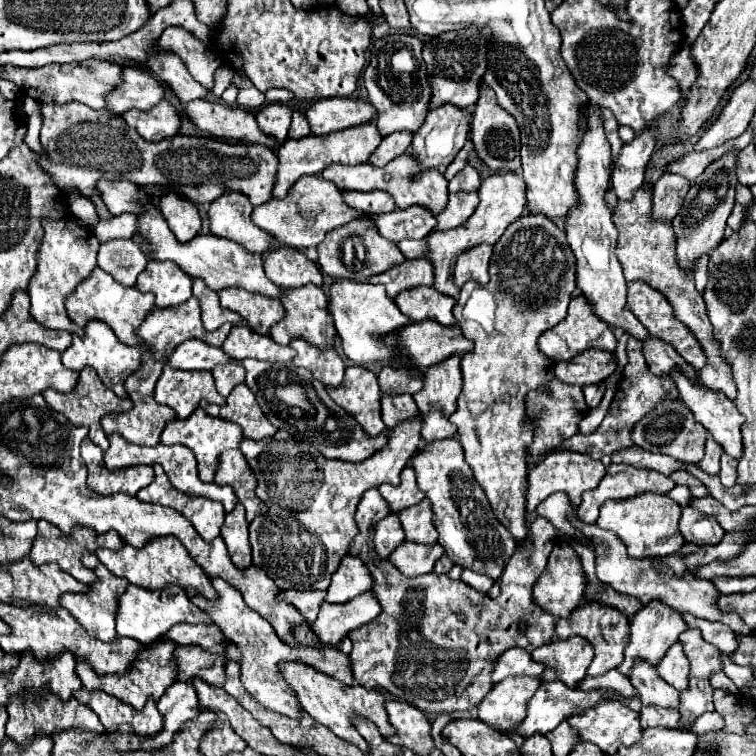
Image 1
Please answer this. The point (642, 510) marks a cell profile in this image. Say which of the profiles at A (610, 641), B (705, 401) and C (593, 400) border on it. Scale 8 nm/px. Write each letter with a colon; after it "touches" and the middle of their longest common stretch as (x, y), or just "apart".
A: apart
B: apart
C: apart

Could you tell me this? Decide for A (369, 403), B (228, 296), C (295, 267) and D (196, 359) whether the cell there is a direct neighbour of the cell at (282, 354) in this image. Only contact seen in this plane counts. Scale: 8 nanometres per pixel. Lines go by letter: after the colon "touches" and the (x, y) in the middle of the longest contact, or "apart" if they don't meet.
A: apart
B: touches (255, 331)
C: apart
D: touches (227, 354)

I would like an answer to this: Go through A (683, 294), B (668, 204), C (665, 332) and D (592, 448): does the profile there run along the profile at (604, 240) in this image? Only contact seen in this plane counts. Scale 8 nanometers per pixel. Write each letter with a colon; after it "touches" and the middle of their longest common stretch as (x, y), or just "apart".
A: touches (616, 245)
B: apart
C: touches (633, 313)
D: touches (637, 339)

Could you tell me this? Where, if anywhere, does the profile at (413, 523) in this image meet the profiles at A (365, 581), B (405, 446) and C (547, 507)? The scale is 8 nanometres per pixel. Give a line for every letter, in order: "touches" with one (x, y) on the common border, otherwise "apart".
A: apart
B: apart
C: apart

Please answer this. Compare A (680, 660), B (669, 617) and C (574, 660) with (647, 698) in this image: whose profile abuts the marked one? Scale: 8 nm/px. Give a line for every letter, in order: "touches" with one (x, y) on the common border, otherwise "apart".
A: touches (666, 681)
B: touches (643, 661)
C: apart

